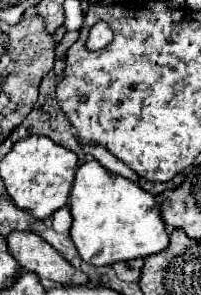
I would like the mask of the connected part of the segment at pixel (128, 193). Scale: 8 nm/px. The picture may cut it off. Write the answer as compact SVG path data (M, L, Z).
M95 159L77 169L69 207L73 215L71 239L81 259L91 265L101 267L137 257L145 259L161 253L169 245L169 233L161 219L161 205L157 197L143 191L137 183L107 171Z

